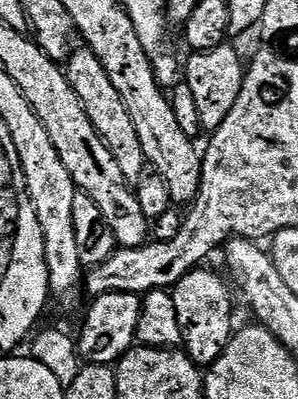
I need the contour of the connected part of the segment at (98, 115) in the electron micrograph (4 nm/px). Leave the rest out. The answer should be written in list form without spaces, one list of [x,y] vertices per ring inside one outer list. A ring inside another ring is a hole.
[[[74,49],[67,63],[69,82],[75,88],[91,124],[97,129],[97,134],[105,142],[105,147],[111,152],[111,156],[115,156],[117,159],[123,174],[128,180],[137,180],[141,178],[147,163],[143,152],[143,144],[139,140],[139,132],[135,130],[131,112],[124,99],[121,98],[121,94],[115,88],[115,84],[110,80],[100,58],[91,49],[82,49]]]

